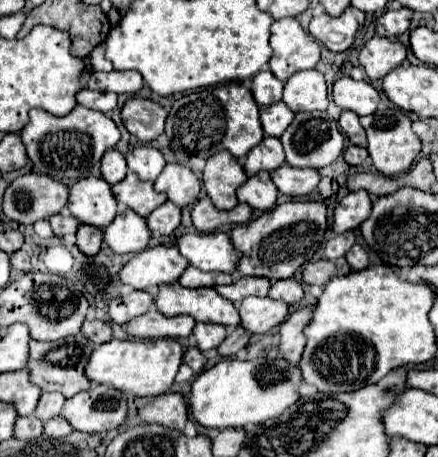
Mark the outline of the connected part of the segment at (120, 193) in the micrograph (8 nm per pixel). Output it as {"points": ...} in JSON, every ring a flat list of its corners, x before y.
{"points":[[127,173,127,177,111,187,115,193,115,199,125,203,129,209,139,213,141,217,147,217,155,207,165,203,165,195,155,193,153,183,145,183,137,179,137,175]]}

